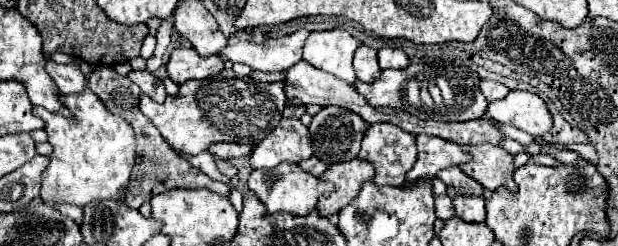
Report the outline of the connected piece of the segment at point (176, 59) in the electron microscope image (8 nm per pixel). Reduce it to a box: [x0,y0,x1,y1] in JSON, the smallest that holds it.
[167,48,223,84]

